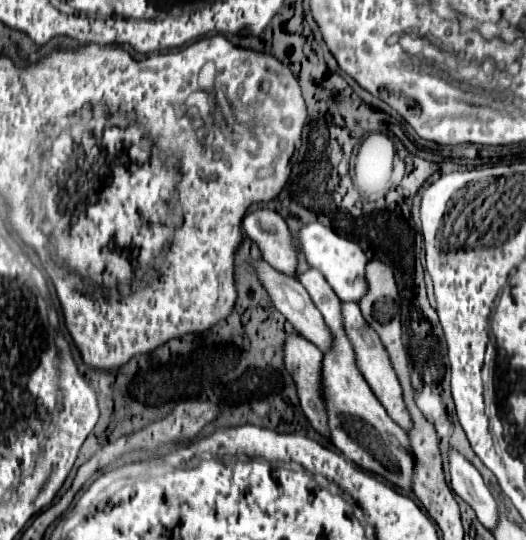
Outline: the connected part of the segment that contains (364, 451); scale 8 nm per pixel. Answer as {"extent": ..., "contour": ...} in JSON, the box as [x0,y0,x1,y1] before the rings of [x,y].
{"extent":[298,268,414,492],"contour":[[[310,268],[302,276],[298,276],[302,286],[308,290],[312,302],[318,306],[322,312],[326,324],[330,326],[334,334],[334,348],[332,352],[324,354],[324,400],[326,400],[326,410],[328,410],[328,424],[330,424],[330,434],[332,434],[332,444],[344,454],[346,460],[354,462],[356,466],[382,476],[390,484],[412,492],[412,468],[414,468],[414,456],[410,448],[410,438],[406,430],[402,430],[384,410],[384,406],[378,402],[374,392],[370,390],[368,382],[362,378],[358,364],[356,364],[356,354],[354,348],[344,332],[342,326],[342,308],[340,308],[340,298],[336,292],[330,288],[326,278],[316,270]]]}

